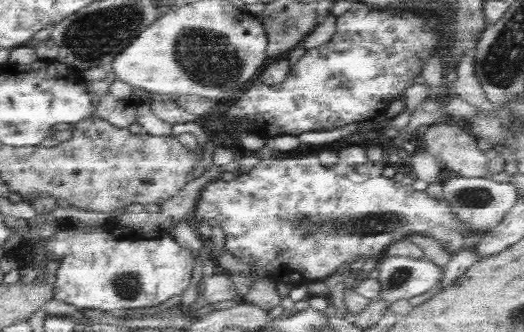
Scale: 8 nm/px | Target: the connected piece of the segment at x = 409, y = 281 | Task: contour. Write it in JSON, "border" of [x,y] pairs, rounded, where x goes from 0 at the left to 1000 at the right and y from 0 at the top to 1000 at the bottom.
{"border":[[[733,774],[719,801],[725,864],[719,910],[735,910],[740,925],[765,904],[819,880],[845,831],[844,813],[817,774],[784,780],[773,774]]]}

